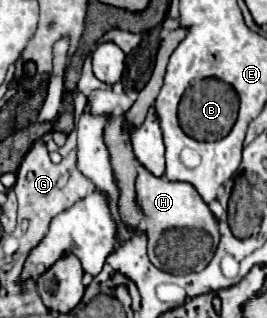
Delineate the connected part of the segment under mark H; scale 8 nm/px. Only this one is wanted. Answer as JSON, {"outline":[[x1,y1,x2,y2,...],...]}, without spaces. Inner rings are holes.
{"outline":[[140,167,136,177,136,203,148,221,148,257,158,269,174,275,186,275,202,271,210,263,210,255,214,255,220,239,218,221,190,183,168,181,164,177,156,179,150,171]]}

